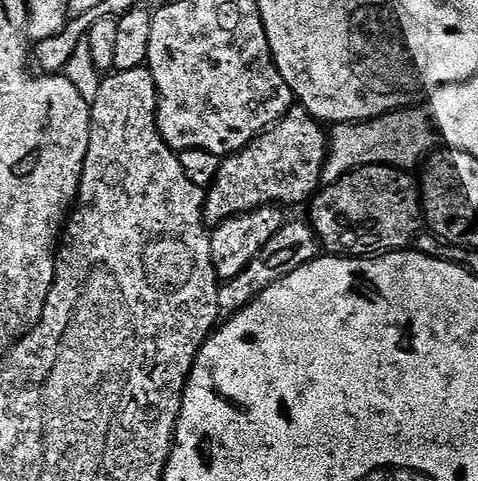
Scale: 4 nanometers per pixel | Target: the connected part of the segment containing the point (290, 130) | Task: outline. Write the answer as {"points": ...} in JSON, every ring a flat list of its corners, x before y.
{"points":[[292,109,266,134,259,135,242,151,222,159,216,181,205,192,205,222,217,225,228,217,263,205,305,204,322,183,327,150,328,135,323,124,307,111]]}

